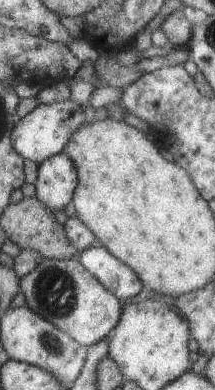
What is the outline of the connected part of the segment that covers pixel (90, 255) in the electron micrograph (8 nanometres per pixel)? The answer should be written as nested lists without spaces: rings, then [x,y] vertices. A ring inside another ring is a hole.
[[[100,244],[81,251],[79,262],[118,299],[131,299],[143,289],[135,271]]]

